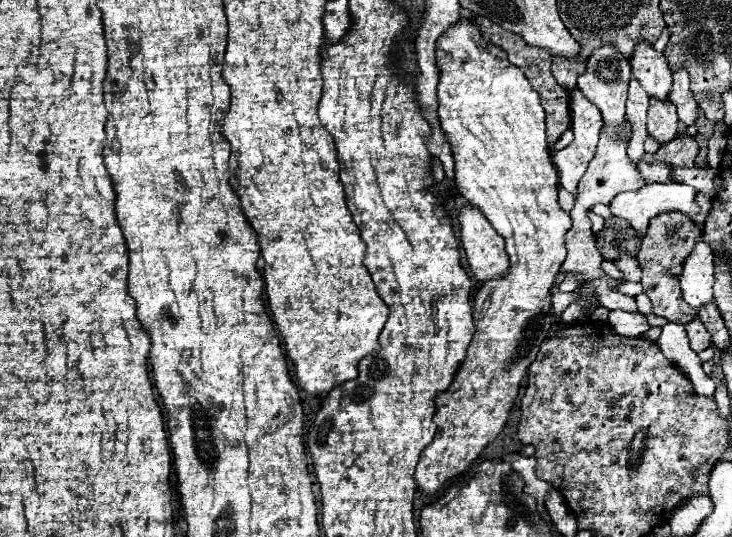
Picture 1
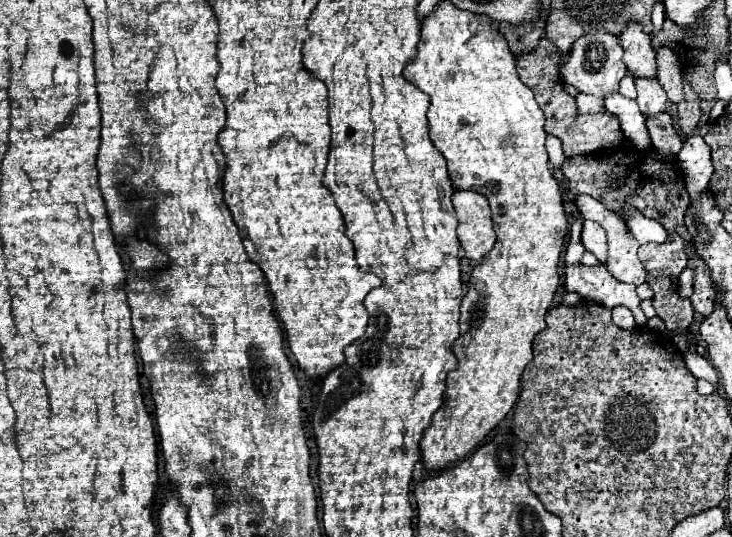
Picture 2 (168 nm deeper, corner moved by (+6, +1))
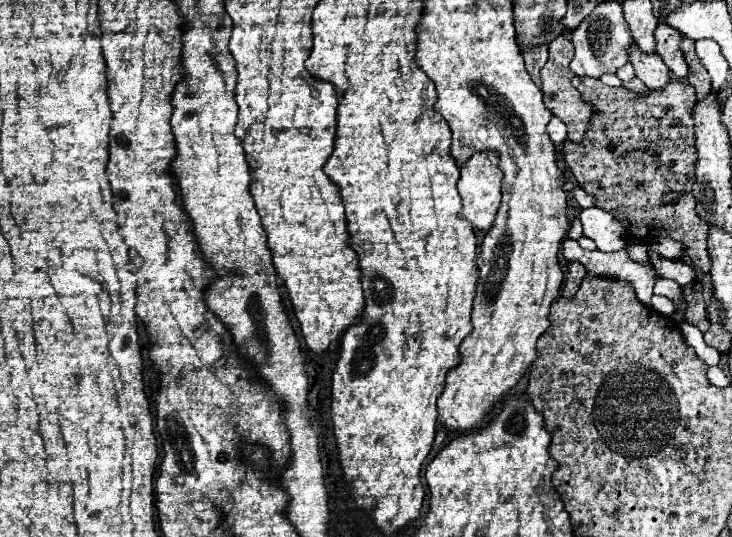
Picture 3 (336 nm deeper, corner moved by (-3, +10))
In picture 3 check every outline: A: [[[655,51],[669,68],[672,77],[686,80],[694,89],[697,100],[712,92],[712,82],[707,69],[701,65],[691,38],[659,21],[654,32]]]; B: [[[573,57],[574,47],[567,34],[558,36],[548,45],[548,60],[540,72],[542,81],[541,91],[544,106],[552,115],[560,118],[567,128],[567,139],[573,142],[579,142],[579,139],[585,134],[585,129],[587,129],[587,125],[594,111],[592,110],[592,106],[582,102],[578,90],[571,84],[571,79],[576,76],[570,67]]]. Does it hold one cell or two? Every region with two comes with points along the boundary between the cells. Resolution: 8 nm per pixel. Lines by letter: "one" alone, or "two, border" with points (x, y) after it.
A: two, border (682, 35), (679, 48), (687, 67), (685, 79)
B: one

